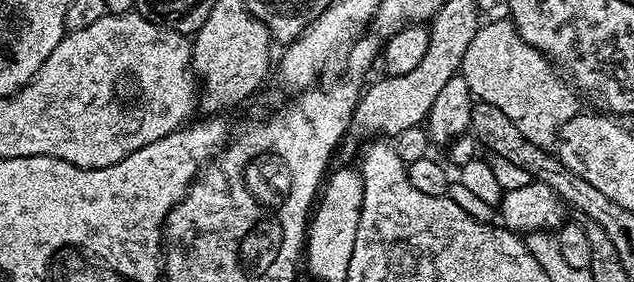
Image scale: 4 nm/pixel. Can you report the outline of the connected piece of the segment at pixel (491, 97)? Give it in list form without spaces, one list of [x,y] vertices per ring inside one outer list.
[[[508,17],[481,24],[460,66],[460,74],[477,100],[497,106],[527,140],[547,148],[557,142],[562,125],[582,109],[577,92],[569,84],[564,85],[553,72],[548,57],[522,41],[515,23]]]

